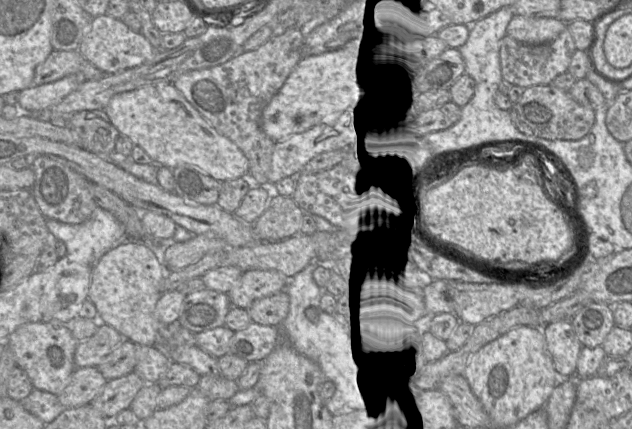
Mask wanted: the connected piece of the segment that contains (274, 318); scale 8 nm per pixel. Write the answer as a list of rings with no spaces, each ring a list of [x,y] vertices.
[[[285,292],[266,297],[245,308],[252,322],[266,326],[281,326],[289,312],[289,296]]]

